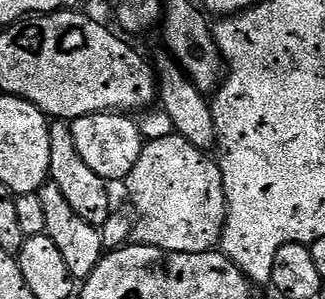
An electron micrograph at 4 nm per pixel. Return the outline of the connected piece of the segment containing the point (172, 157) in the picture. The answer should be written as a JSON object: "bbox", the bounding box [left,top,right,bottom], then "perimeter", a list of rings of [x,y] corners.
{"bbox":[123,133,227,253],"perimeter":[[[168,133],[165,137],[148,140],[132,172],[123,181],[123,187],[137,213],[130,235],[131,243],[165,249],[166,252],[199,253],[214,250],[222,240],[227,221],[227,202],[219,164],[208,152],[193,145],[187,138]]]}

